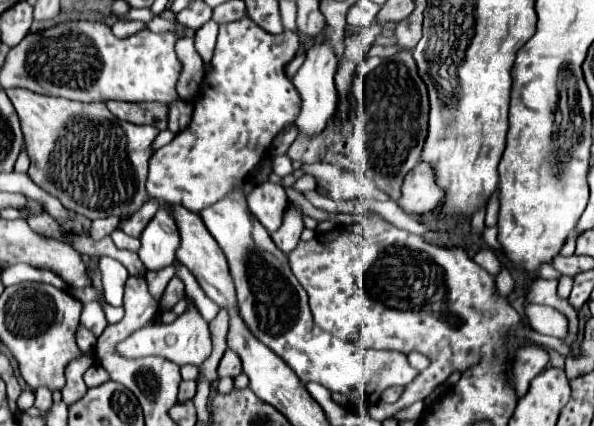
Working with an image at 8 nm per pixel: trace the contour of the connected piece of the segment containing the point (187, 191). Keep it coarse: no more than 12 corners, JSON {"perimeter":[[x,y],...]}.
{"perimeter":[[220,25],[146,193],[198,213],[298,117],[296,31]]}

